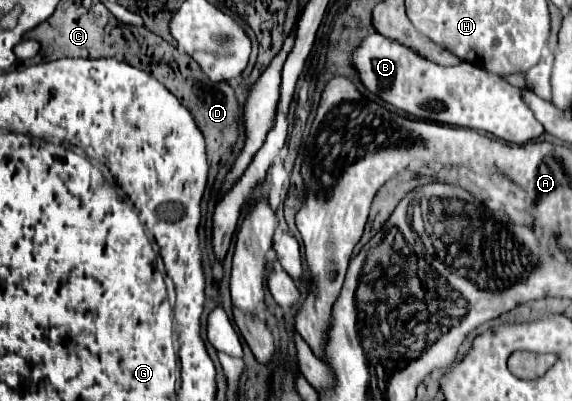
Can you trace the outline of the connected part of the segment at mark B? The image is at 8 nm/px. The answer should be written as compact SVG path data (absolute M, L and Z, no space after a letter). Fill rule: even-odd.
M379 33L369 35L351 57L363 85L379 95L383 101L403 109L415 117L435 123L469 127L495 135L495 139L509 143L527 143L545 133L543 125L535 119L533 111L523 99L519 87L509 85L505 79L485 73L473 63L459 63L455 67L441 67Z

